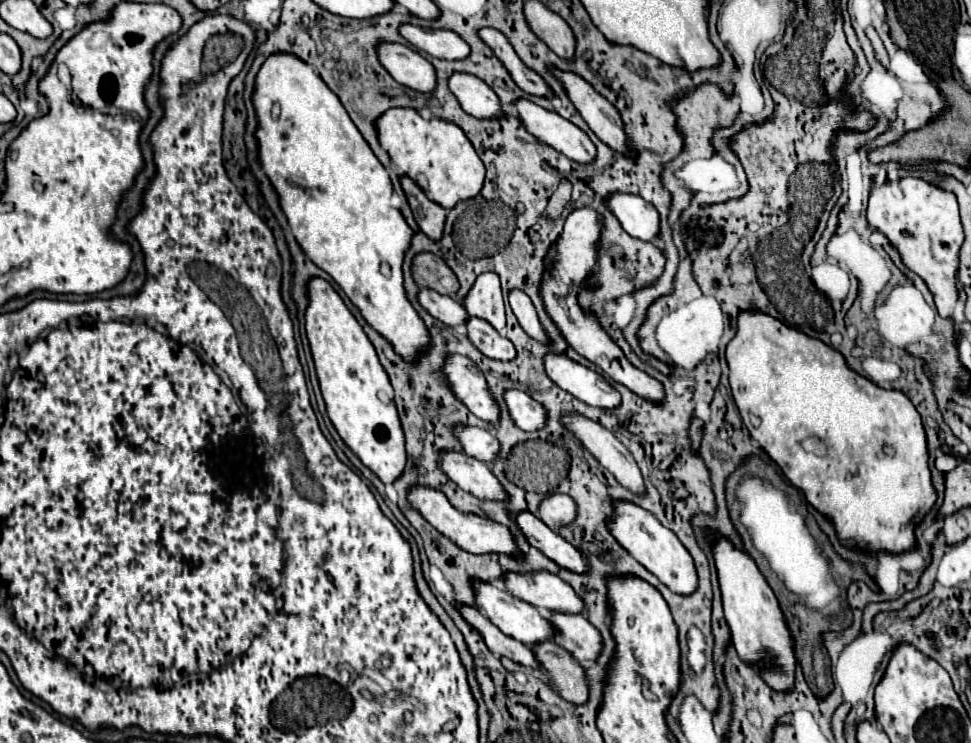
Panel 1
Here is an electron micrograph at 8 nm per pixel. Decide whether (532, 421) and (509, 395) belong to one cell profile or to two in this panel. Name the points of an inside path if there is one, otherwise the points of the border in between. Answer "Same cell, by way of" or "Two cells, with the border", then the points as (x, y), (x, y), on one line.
Same cell, by way of (517, 412)

